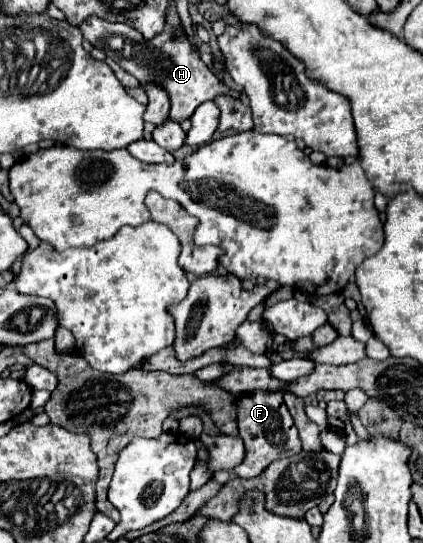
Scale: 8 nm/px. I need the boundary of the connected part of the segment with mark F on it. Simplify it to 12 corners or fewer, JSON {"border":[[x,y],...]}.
{"border":[[282,393],[238,403],[242,479],[302,451]]}

